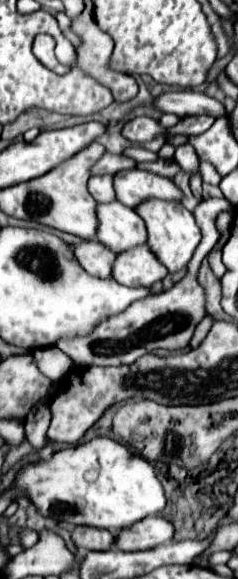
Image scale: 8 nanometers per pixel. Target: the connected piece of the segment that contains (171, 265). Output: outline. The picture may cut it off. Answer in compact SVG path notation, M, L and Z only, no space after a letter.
M155 197L137 205L135 211L145 221L147 237L149 237L147 245L155 253L155 257L169 269L169 273L183 269L189 263L195 247L201 241L201 233L199 233L193 213L187 211L179 201L163 201L163 199L155 199Z

